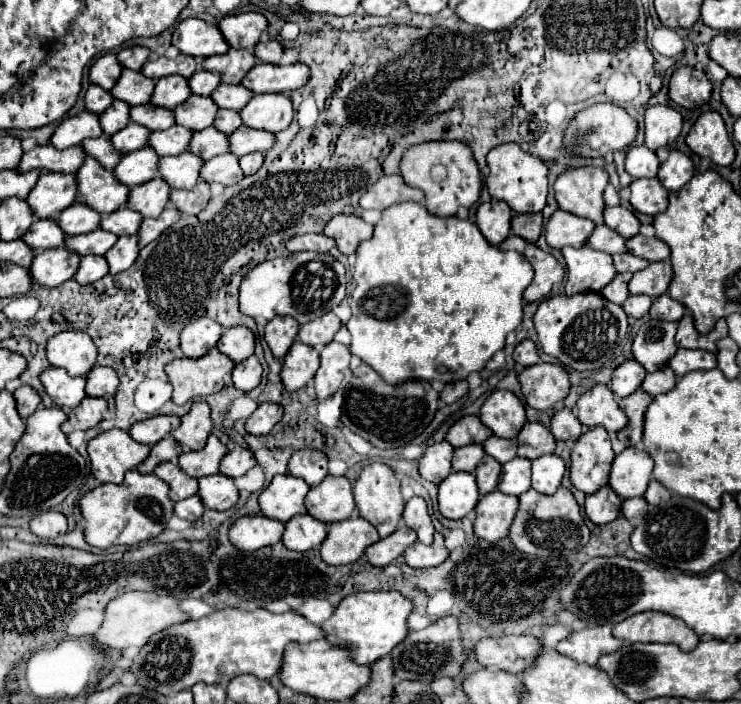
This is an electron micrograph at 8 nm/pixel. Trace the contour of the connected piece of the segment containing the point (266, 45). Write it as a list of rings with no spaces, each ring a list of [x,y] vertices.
[[[269,38],[269,40],[261,40],[261,42],[255,46],[255,58],[261,60],[261,62],[267,62],[267,64],[279,64],[281,54],[283,54],[281,42],[271,40],[271,38]]]

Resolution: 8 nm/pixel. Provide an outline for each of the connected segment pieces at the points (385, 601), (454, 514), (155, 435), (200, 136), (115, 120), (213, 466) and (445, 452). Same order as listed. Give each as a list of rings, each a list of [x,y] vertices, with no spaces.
[[[357,592],[345,596],[333,616],[321,622],[325,638],[333,646],[345,646],[351,650],[351,658],[357,664],[371,666],[375,660],[387,656],[407,636],[407,616],[413,604],[399,592]]]
[[[451,472],[439,484],[439,512],[445,518],[465,518],[477,506],[477,502],[479,490],[475,484],[475,474]]]
[[[153,416],[153,418],[147,418],[143,422],[133,424],[129,434],[137,442],[153,446],[159,440],[163,440],[171,430],[175,430],[179,424],[181,424],[181,420],[177,416]]]
[[[209,126],[201,132],[193,132],[193,136],[191,136],[189,152],[201,156],[203,160],[211,160],[213,156],[227,154],[227,150],[229,150],[227,136],[217,132],[213,126]]]
[[[113,100],[113,104],[103,114],[99,114],[99,124],[105,136],[119,132],[119,128],[125,128],[129,124],[129,106],[121,100]]]
[[[215,434],[209,436],[207,446],[195,452],[185,452],[179,456],[179,466],[193,478],[203,478],[207,474],[219,472],[219,462],[227,454],[227,446],[219,442]]]
[[[439,442],[429,446],[423,458],[419,460],[419,474],[429,482],[439,484],[451,472],[451,456],[453,456],[453,446],[449,442]]]

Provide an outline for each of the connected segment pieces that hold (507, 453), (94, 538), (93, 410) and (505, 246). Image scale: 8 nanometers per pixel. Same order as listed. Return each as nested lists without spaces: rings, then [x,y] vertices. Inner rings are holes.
[[[491,436],[491,440],[485,440],[485,452],[489,456],[493,456],[495,460],[499,460],[501,464],[509,462],[511,458],[517,456],[517,444],[515,440],[503,440],[499,436]]]
[[[131,470],[125,474],[125,482],[121,484],[101,484],[95,490],[87,492],[81,498],[81,514],[87,520],[85,524],[85,540],[95,548],[109,546],[133,546],[151,538],[157,538],[167,520],[173,516],[173,502],[169,498],[169,484],[157,478],[155,474],[139,474]]]
[[[85,398],[77,408],[69,412],[67,422],[63,424],[63,432],[71,434],[75,430],[89,430],[103,420],[103,412],[107,410],[107,400],[103,398]]]
[[[511,234],[501,246],[501,250],[517,250],[521,252],[523,256],[527,256],[527,260],[533,264],[535,268],[535,278],[531,282],[531,286],[525,290],[523,298],[525,302],[537,302],[537,300],[543,300],[545,296],[551,294],[553,286],[559,284],[565,276],[565,270],[563,266],[547,252],[539,250],[535,244]]]

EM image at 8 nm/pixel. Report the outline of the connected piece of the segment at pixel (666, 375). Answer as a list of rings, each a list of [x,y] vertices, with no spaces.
[[[669,366],[661,368],[659,372],[651,372],[645,376],[643,380],[643,390],[651,396],[659,396],[659,394],[665,394],[669,392],[673,386],[677,384],[677,376],[675,372],[671,372]]]

